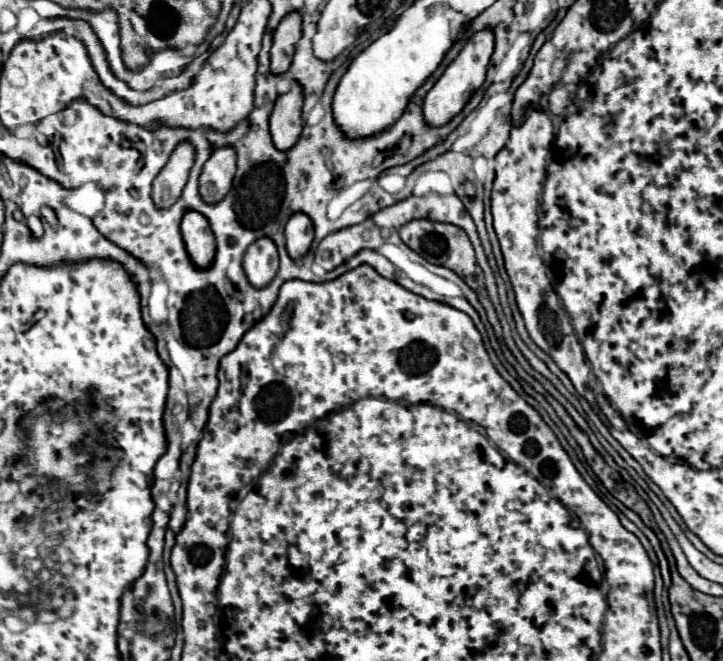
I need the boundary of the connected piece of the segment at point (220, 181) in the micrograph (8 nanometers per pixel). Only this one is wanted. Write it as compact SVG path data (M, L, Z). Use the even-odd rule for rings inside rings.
M230 145L218 147L202 167L200 195L206 203L218 203L232 187L236 173L236 151Z

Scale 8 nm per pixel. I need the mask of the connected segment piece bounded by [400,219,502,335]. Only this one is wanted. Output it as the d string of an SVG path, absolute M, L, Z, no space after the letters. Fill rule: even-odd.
M414 219L414 221L408 221L404 227L400 227L400 239L412 251L422 255L426 261L430 261L434 265L444 265L444 267L452 269L456 275L460 275L466 281L466 285L478 293L478 299L484 305L484 309L488 313L488 321L492 323L496 335L502 333L500 321L496 317L496 311L494 311L494 307L492 307L492 303L488 299L486 287L484 287L484 273L480 271L480 265L476 263L476 255L474 255L472 243L470 243L468 235L464 233L464 229L460 229L456 225L450 225L450 223L438 223L438 221L430 221L430 219Z

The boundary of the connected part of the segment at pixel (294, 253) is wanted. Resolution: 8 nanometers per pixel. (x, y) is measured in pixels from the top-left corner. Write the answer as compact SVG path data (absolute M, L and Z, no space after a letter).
M294 213L286 223L286 249L292 259L300 259L310 249L310 243L314 239L314 227L308 215Z

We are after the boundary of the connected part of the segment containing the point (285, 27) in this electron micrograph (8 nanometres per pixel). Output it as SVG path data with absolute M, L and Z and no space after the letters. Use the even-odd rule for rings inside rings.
M290 11L282 17L280 25L276 27L272 39L274 45L270 49L270 61L272 61L272 73L284 73L288 71L294 55L296 41L302 37L302 15L300 11Z

